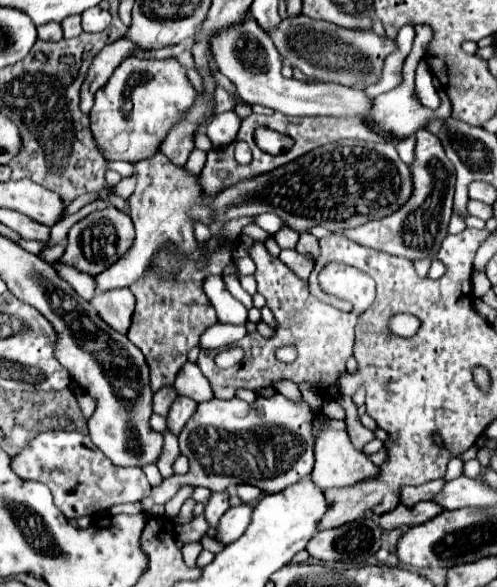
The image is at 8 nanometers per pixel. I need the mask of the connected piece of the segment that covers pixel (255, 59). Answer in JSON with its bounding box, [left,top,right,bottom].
[212,18,372,118]

